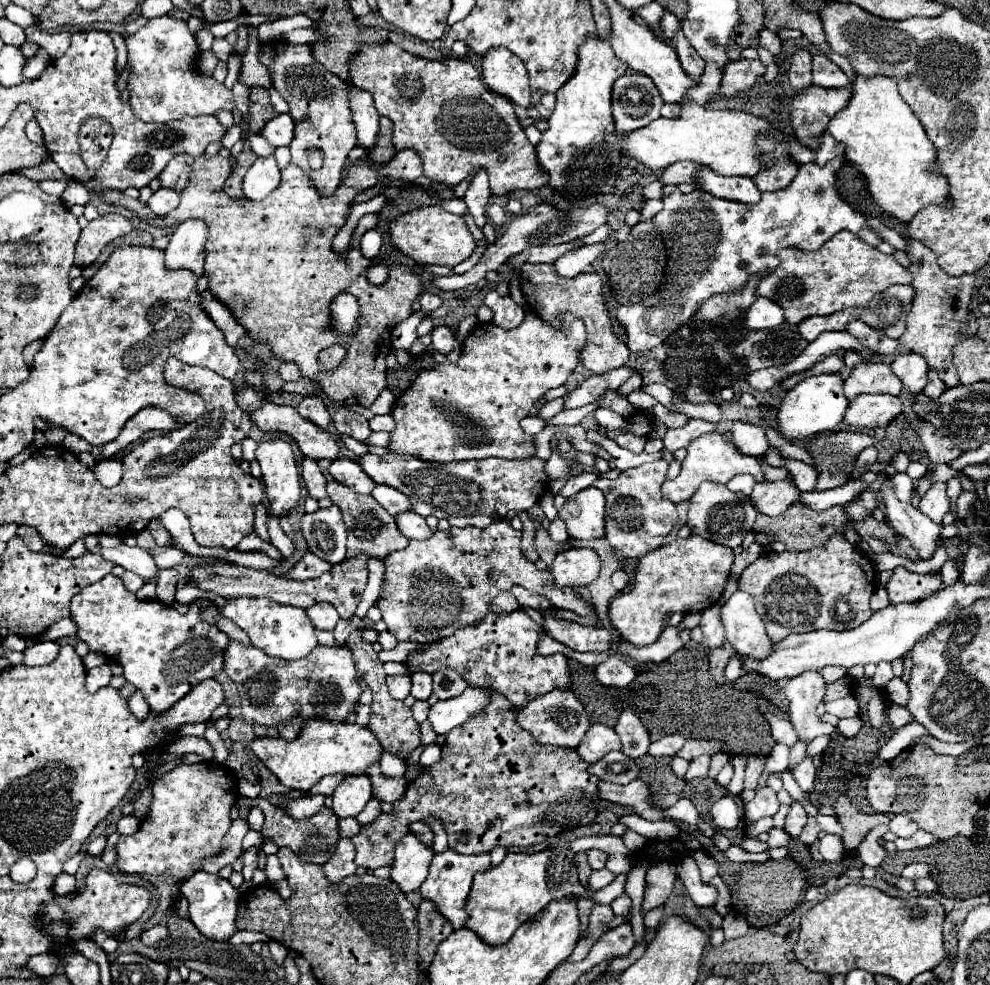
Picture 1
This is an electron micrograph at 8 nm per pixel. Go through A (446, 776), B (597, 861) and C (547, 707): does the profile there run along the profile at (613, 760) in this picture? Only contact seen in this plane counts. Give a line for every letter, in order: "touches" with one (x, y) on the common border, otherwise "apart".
A: touches (592, 774)
B: apart
C: apart

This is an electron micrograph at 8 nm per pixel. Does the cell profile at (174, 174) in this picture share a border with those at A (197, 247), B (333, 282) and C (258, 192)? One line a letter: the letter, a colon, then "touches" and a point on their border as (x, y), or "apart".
A: apart
B: touches (189, 176)
C: apart

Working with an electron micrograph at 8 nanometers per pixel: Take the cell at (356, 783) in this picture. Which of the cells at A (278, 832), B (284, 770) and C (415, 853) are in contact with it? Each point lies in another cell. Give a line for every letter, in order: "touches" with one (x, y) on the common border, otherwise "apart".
A: touches (334, 812)
B: touches (356, 774)
C: apart

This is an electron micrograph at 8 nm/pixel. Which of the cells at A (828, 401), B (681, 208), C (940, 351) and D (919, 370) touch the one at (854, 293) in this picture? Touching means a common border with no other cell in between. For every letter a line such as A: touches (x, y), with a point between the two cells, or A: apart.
A: apart
B: touches (819, 247)
C: touches (911, 274)
D: apart

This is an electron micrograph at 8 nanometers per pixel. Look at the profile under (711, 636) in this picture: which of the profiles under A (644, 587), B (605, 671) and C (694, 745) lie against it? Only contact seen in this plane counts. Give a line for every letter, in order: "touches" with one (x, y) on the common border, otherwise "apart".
A: touches (710, 606)
B: apart
C: apart

